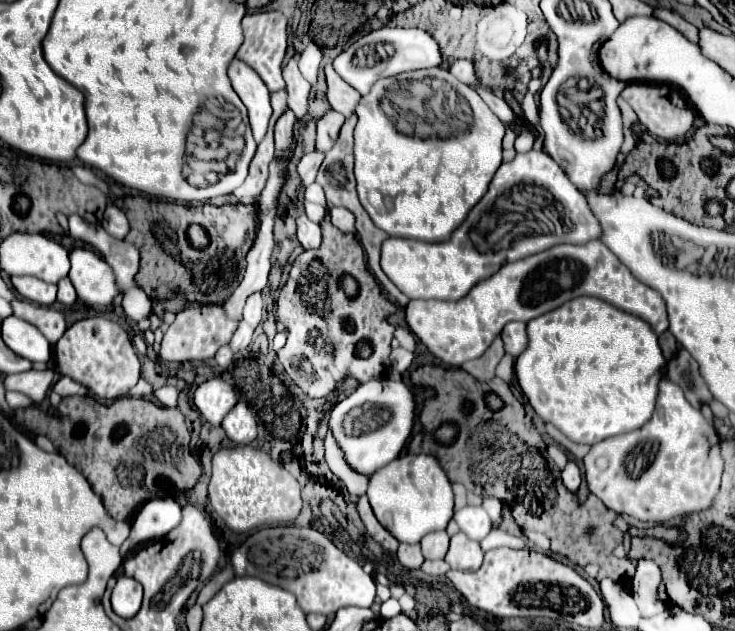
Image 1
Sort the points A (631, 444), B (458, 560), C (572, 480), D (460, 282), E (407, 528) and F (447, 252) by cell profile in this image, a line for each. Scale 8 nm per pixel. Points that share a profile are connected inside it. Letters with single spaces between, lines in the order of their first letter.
A
B
C
D F
E

